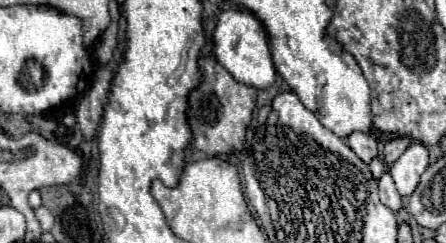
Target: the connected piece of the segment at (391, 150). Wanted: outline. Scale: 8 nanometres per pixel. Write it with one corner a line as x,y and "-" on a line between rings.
398,137
398,139
388,141
388,143
384,145
384,163
386,163
388,167
392,167
394,161
408,149
408,145
410,145
410,139
408,139
408,137

